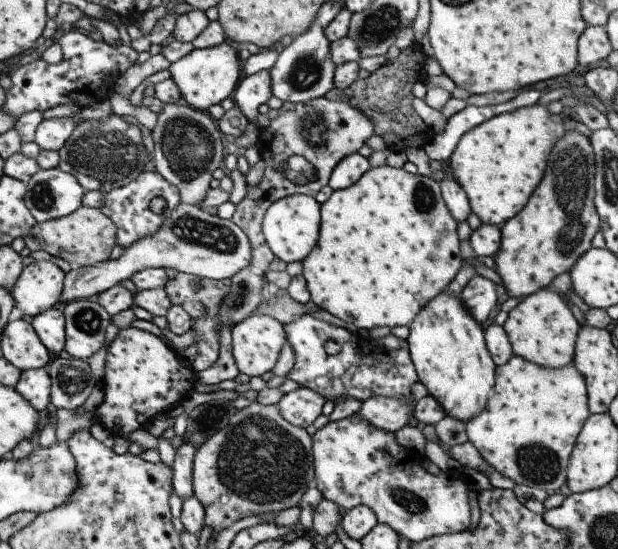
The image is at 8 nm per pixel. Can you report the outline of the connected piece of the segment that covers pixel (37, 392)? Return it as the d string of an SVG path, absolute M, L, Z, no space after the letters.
M41 368L24 371L16 388L38 410L44 410L51 402L52 385L53 382L47 368Z

